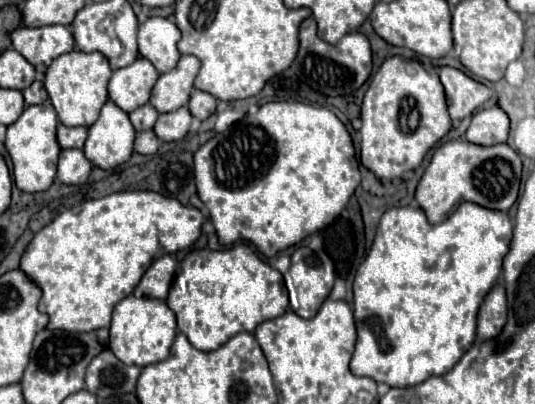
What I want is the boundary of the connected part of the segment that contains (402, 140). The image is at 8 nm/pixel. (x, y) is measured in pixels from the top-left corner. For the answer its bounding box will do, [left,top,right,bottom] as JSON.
[360,56,450,178]

